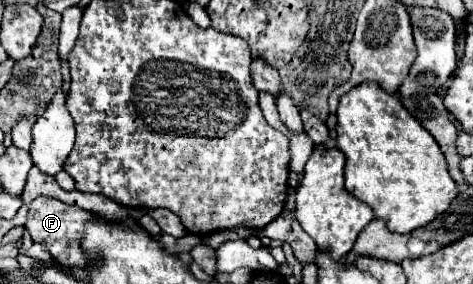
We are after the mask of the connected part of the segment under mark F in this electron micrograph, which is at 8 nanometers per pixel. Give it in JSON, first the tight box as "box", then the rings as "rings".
{"box":[25,196,93,268],"rings":[[[39,196],[29,204],[29,214],[27,214],[25,228],[31,234],[33,242],[43,244],[61,266],[65,266],[65,268],[69,268],[69,266],[83,268],[87,262],[83,258],[79,238],[83,236],[85,222],[89,222],[89,220],[93,220],[91,212],[85,212],[85,210],[81,210],[77,206],[67,206],[67,204],[63,204],[63,202],[55,200],[55,198]]]}

